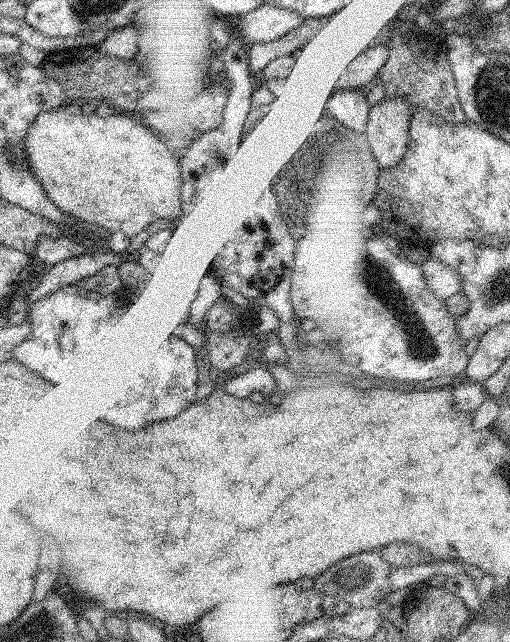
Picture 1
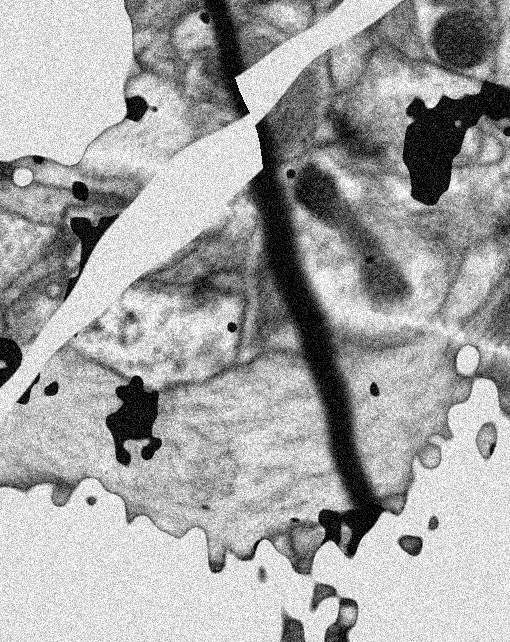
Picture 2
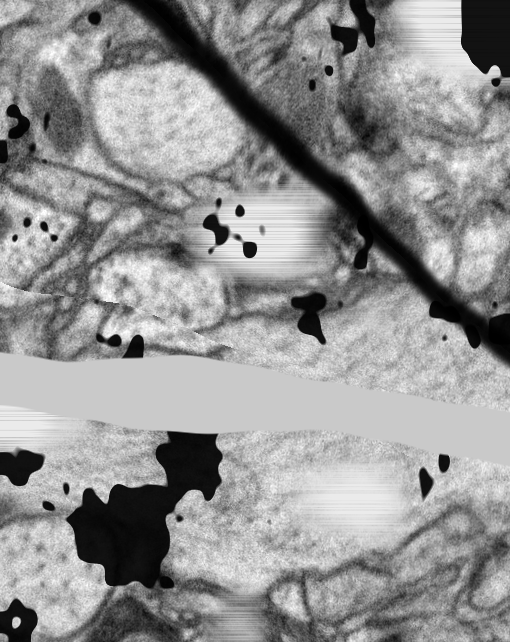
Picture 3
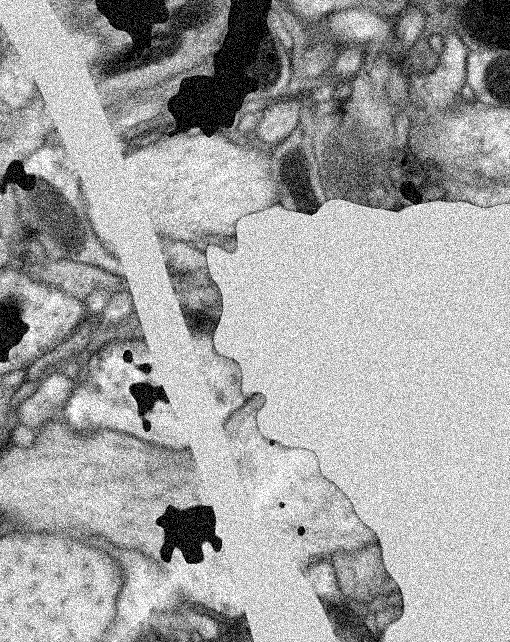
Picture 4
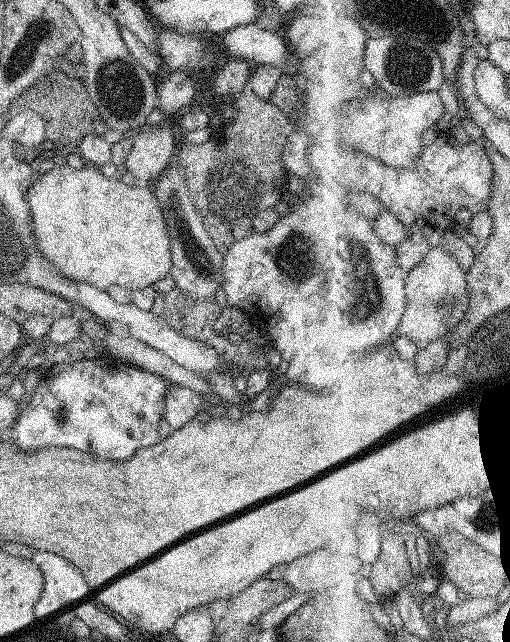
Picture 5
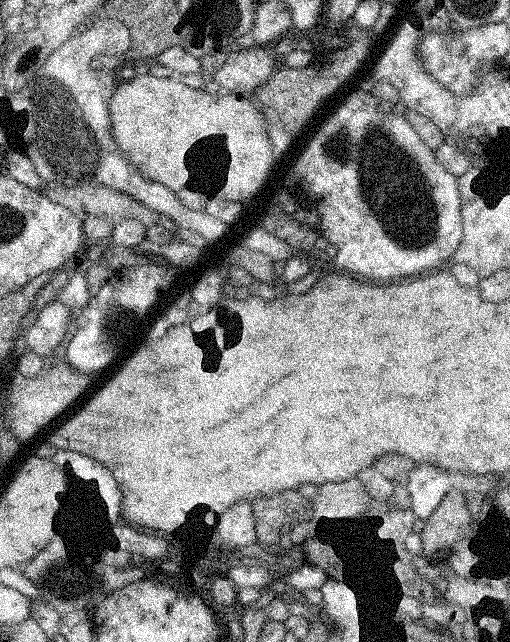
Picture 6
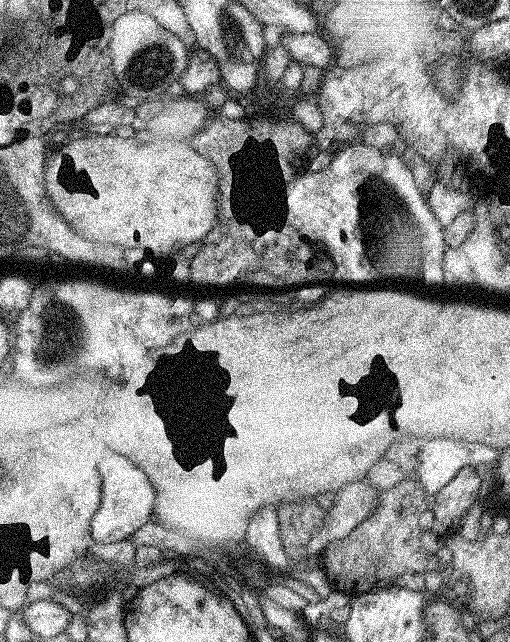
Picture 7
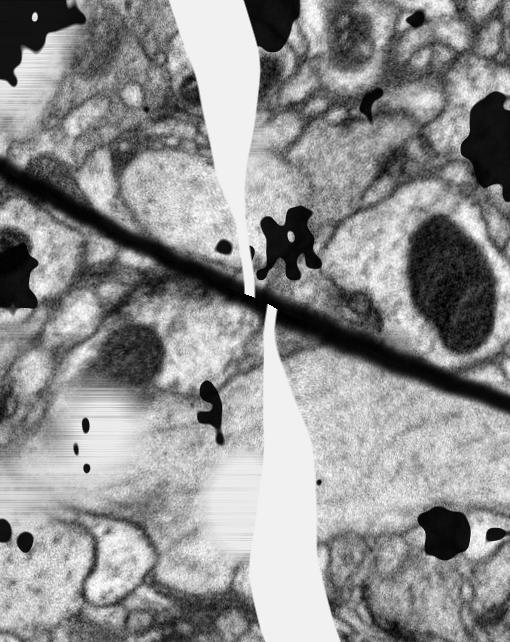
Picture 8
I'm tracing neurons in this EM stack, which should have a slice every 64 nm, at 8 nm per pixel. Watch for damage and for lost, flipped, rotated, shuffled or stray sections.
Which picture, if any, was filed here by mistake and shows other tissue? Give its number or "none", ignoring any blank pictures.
none

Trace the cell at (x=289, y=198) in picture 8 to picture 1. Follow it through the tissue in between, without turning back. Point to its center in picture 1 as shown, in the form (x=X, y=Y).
(x=110, y=172)

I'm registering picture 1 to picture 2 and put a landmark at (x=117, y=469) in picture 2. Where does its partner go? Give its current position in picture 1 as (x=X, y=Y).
(x=78, y=503)

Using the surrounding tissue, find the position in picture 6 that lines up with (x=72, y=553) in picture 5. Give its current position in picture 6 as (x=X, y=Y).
(x=99, y=453)

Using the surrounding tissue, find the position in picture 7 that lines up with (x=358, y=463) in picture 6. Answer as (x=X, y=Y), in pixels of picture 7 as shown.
(x=376, y=454)

